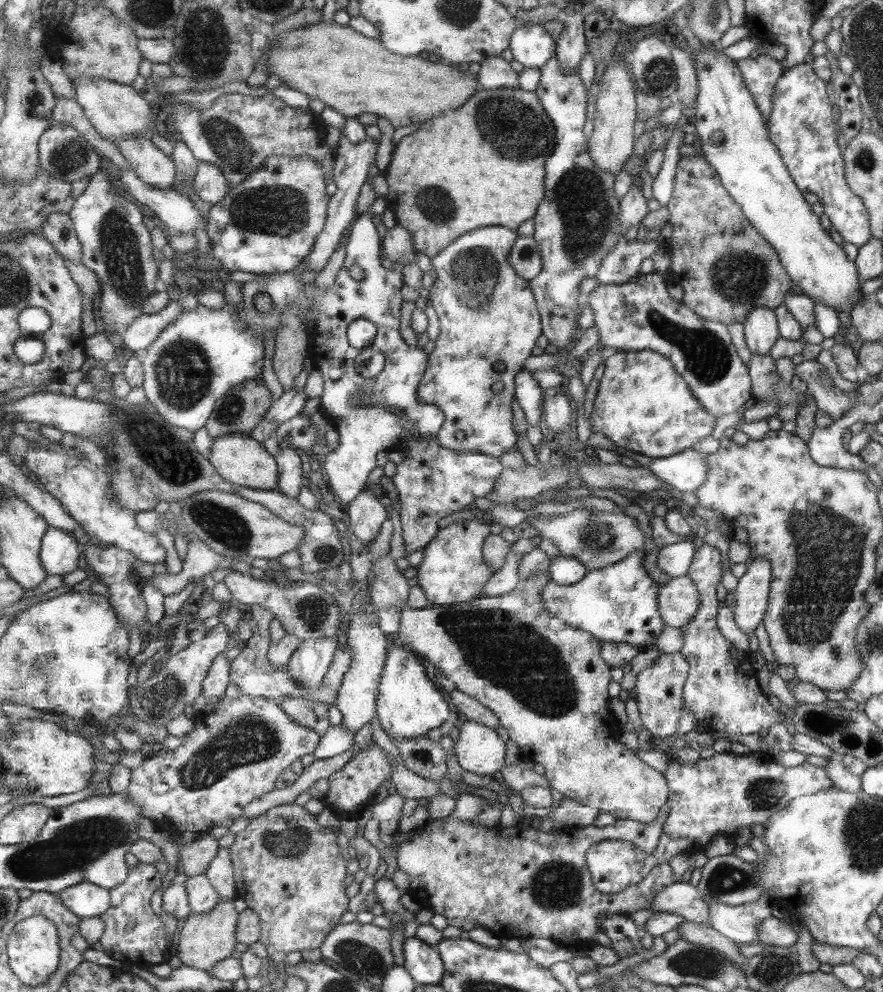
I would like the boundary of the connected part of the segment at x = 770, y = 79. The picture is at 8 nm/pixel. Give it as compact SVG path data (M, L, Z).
M767 55L756 59L742 59L733 62L744 80L745 88L749 89L762 116L768 118L772 107L772 94L776 90L777 80L784 74L781 65Z

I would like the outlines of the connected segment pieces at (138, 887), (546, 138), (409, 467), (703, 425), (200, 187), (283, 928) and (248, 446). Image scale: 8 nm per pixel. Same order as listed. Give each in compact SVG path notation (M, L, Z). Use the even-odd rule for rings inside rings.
M139 862L136 867L131 869L129 878L123 884L110 890L112 903L109 910L101 916L106 927L100 942L106 953L116 958L121 966L139 965L143 969L151 970L153 966L167 962L171 957L168 949L169 946L167 945L165 924L163 924L163 920L151 908L151 896L157 892L157 888L168 877L161 876L160 872L157 872L156 864Z
M489 89L483 92L477 92L463 108L459 110L447 110L443 116L437 116L437 120L429 120L433 124L427 124L425 128L417 130L413 136L405 136L395 145L392 154L392 160L387 167L386 180L389 184L389 193L387 196L387 207L394 212L396 222L409 229L413 233L414 241L418 247L418 252L427 255L431 260L435 258L442 250L445 250L450 244L453 244L460 236L486 226L501 225L503 228L516 231L519 225L536 212L540 200L544 198L544 163L552 155L553 148L556 147L556 131L552 125L552 120L548 117L540 103L539 98L534 92L526 92L520 89ZM499 142L509 148L509 154L499 154Z
M414 434L414 436L408 436L408 442L406 442L404 450L399 451L404 452L406 458L405 461L397 464L397 473L393 476L391 481L393 482L399 494L399 510L401 512L402 526L404 529L403 539L405 540L405 546L407 546L407 556L411 555L413 552L425 549L427 544L429 544L429 542L431 542L431 540L437 536L437 532L440 530L439 520L441 520L441 518L447 518L447 516L451 516L451 514L461 512L461 510L464 510L466 506L469 507L469 504L474 504L475 498L487 498L487 496L489 496L489 492L493 492L493 484L496 483L495 480L499 478L500 472L504 470L503 465L498 459L495 459L493 456L483 454L481 450L479 452L475 452L474 450L449 450L447 448L443 448L439 444L438 436L434 436L434 438L431 439L422 438L422 436L418 436L418 434Z
M651 350L637 352L616 351L604 362L604 371L599 380L593 420L589 421L591 432L601 432L617 448L625 448L649 456L651 459L676 455L709 435L714 426L714 416L701 408L684 379L672 367L671 361Z
M200 163L196 174L195 194L203 201L220 204L229 194L229 179L224 175L220 166L216 164Z
M283 804L271 807L269 812L250 820L250 823L236 834L230 853L238 897L246 902L247 908L260 914L260 942L266 947L279 975L285 975L285 969L289 966L285 958L291 952L319 948L329 936L329 932L341 922L341 916L349 910L349 896L345 894L347 863L337 844L337 836L329 828L321 826L317 822L317 815L305 810L303 805Z
M249 434L220 436L210 446L209 459L225 480L239 487L265 490L279 488L280 469L276 457L267 452L262 442L254 440Z

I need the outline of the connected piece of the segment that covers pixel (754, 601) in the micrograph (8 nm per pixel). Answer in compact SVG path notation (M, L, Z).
M765 559L750 560L733 592L733 622L745 635L754 634L757 625L762 623L768 603L769 585L769 562Z

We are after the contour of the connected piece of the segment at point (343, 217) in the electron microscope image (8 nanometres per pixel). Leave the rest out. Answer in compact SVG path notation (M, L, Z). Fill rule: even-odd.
M342 133L336 149L337 156L334 168L334 181L338 186L338 191L332 196L329 205L328 226L322 232L320 238L317 239L317 244L312 254L305 258L308 264L304 271L315 270L315 272L319 272L323 270L327 266L329 258L335 254L341 236L343 236L343 233L347 230L349 224L351 224L351 220L355 218L357 198L361 194L361 188L365 186L365 182L369 178L369 170L371 170L371 164L375 163L379 146L381 146L381 140L373 140L371 137L367 137L367 140L363 140L361 144L353 144Z

